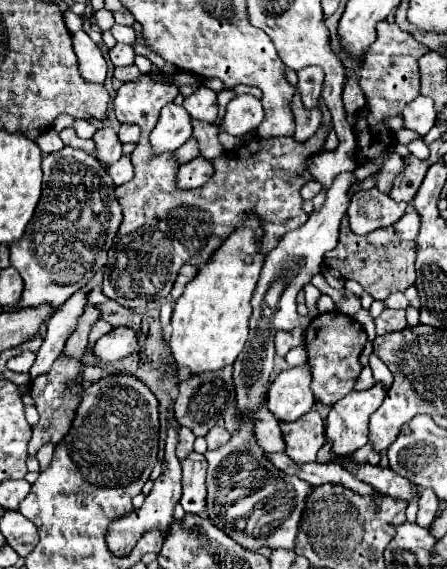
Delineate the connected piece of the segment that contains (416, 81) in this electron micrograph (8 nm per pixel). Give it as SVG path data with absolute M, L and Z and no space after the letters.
M380 22L378 24L378 38L376 42L368 48L362 70L360 70L360 88L366 96L364 108L356 114L356 124L354 124L354 134L358 140L356 148L356 162L360 166L368 166L372 162L380 164L380 170L374 176L376 188L384 194L392 190L394 178L398 176L402 168L402 156L394 154L394 138L392 130L386 126L386 120L392 116L400 116L402 108L412 102L416 96L420 96L420 74L418 74L418 60L424 56L428 48L414 40L412 34L400 30L396 24Z

